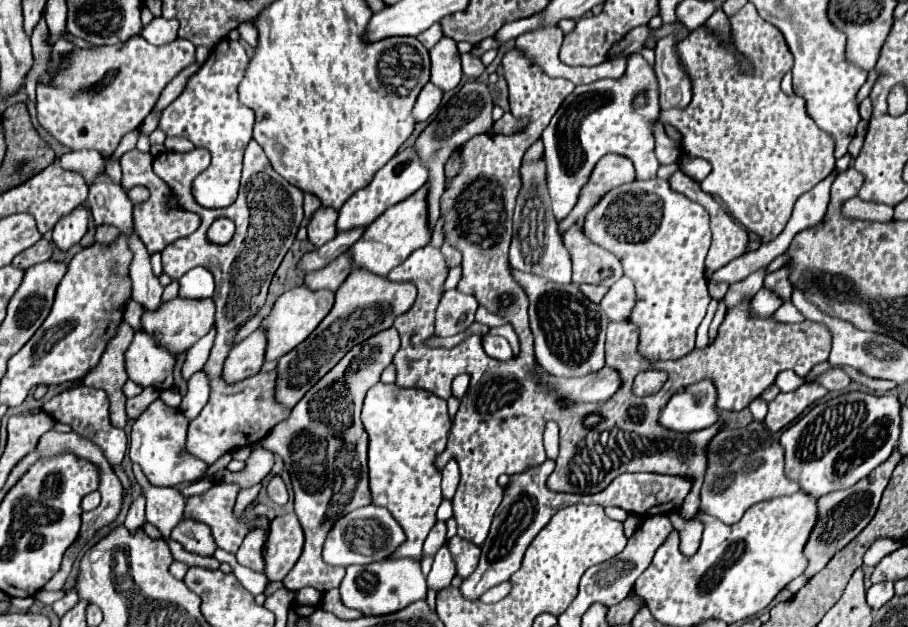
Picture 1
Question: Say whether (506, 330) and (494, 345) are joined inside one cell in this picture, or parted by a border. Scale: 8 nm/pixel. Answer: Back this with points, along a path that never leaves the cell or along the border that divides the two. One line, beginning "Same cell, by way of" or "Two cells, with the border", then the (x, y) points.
Two cells, with the border (488, 334), (490, 336), (503, 336), (504, 338), (506, 338), (506, 340), (508, 340), (508, 342), (510, 343), (514, 356)

